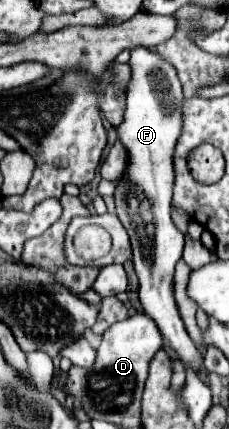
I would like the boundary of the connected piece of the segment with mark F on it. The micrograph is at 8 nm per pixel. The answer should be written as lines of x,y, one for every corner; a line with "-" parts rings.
134,47
130,53
132,55
128,63
132,67
132,79
128,85
126,117
124,123
116,127
120,141
128,151
130,165
128,177
118,181
116,185
116,213
130,235
132,263
140,279
138,293
144,313
156,321
166,343
170,343
170,347
180,355
180,361
184,365
192,365
206,381
202,353
188,337
174,301
174,267
178,259
182,259
184,249
184,233
174,225
170,217
170,199
174,185
172,151
182,129
182,85
176,77
174,67
156,53
150,53
150,49

